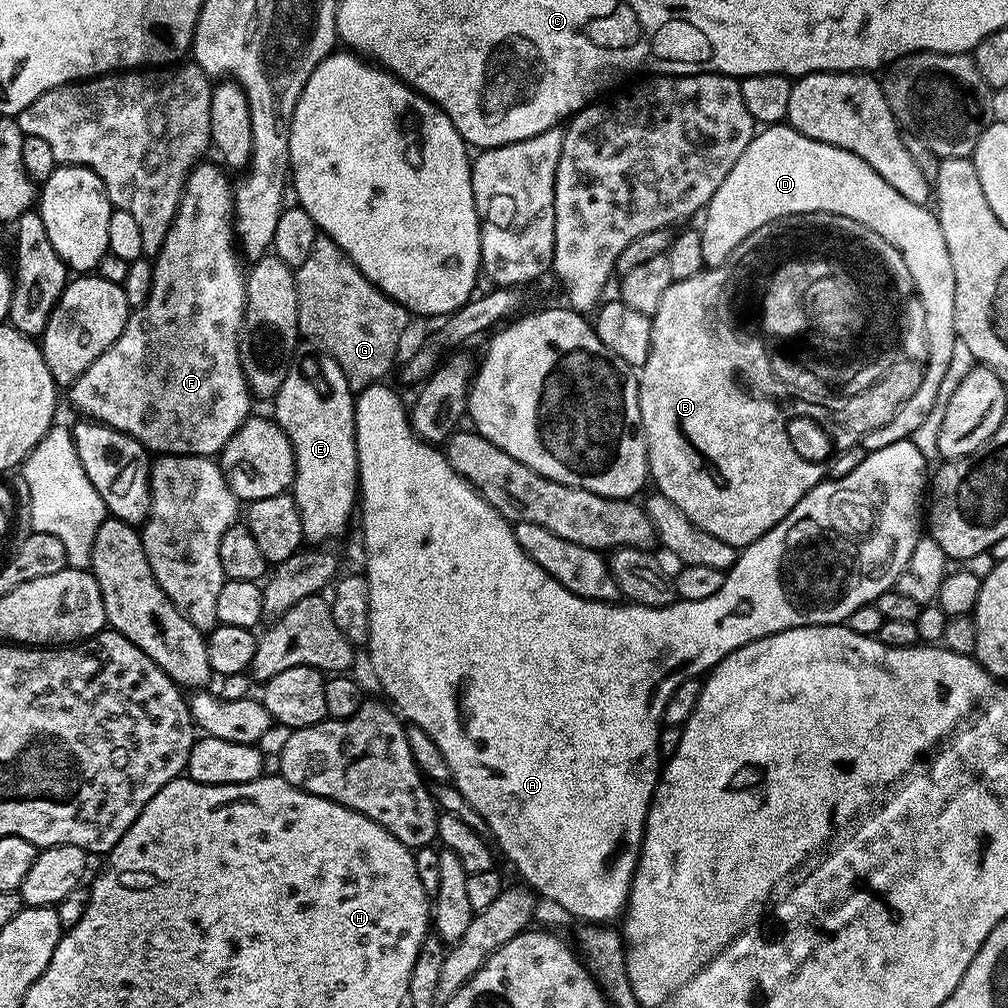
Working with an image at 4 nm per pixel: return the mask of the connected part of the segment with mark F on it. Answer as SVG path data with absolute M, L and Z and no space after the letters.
M197 163L196 167L188 173L188 181L184 183L184 195L181 196L180 204L176 208L176 217L172 219L170 230L152 265L154 282L146 302L129 315L126 326L114 342L114 346L110 346L101 356L94 358L94 362L90 362L88 369L67 389L68 396L72 399L73 406L80 411L81 417L97 420L99 424L105 424L114 430L130 434L152 454L215 457L224 449L226 442L230 442L232 435L240 429L240 425L245 420L249 419L250 413L253 411L251 408L254 397L248 390L248 382L244 379L244 367L240 361L240 340L244 326L244 307L248 301L246 298L248 282L245 269L243 267L240 269L240 256L236 253L235 234L237 235L237 233L233 228L234 184L228 181L227 174L229 175L229 173L219 163L216 163L217 165L204 163Z

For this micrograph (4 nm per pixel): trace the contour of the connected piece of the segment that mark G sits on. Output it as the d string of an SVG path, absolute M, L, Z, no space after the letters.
M323 234L317 235L309 257L306 262L302 262L300 268L295 269L295 273L300 332L305 337L308 335L312 339L309 341L315 342L335 358L340 369L346 374L347 385L352 388L353 393L359 394L363 388L381 383L396 360L400 339L408 328L409 309L366 279L360 273L358 265L349 260L347 254L330 237Z

